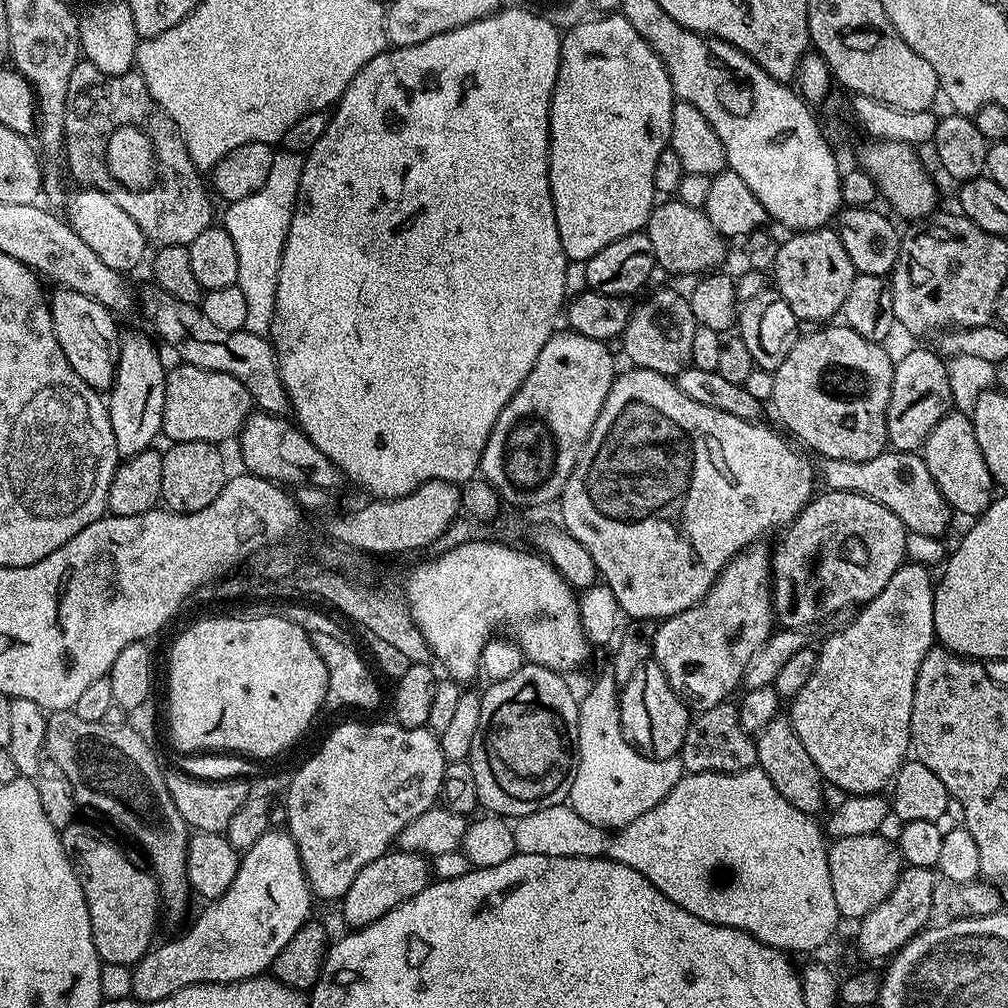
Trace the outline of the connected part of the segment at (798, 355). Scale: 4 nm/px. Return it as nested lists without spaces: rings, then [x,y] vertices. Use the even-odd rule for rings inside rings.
[[[820,326],[817,332],[801,335],[796,341],[796,345],[786,354],[786,362],[778,366],[774,373],[774,394],[770,401],[770,407],[776,411],[776,416],[805,444],[808,448],[813,448],[817,452],[817,457],[829,460],[830,458],[850,458],[850,462],[862,462],[874,458],[878,453],[885,451],[889,447],[888,431],[886,430],[886,410],[890,406],[890,386],[894,382],[894,356],[884,349],[883,343],[862,338],[853,328],[839,326],[840,328],[828,328],[832,326]]]

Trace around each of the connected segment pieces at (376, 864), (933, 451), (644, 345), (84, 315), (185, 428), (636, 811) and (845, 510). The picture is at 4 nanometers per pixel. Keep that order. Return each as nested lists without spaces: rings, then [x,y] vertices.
[[[389,850],[383,852],[374,862],[362,866],[358,870],[358,878],[346,890],[342,901],[344,907],[344,920],[349,929],[365,928],[370,922],[378,922],[382,914],[390,914],[402,902],[414,898],[430,882],[430,864],[425,857],[417,852],[401,852]]]
[[[953,410],[942,417],[938,426],[930,430],[922,455],[926,470],[930,470],[930,478],[934,478],[942,498],[946,498],[953,513],[960,515],[961,512],[967,518],[975,518],[991,506],[994,499],[992,475],[986,466],[986,458],[982,458],[982,450],[978,450],[972,421],[965,413],[963,416],[959,410]]]
[[[660,288],[657,292],[650,293],[648,300],[642,301],[640,305],[637,303],[628,315],[622,333],[623,355],[628,358],[629,365],[675,378],[692,363],[694,330],[697,326],[687,295],[683,291],[675,292],[672,288]]]
[[[57,287],[55,291],[51,293],[48,309],[54,322],[58,346],[62,346],[66,362],[70,362],[70,370],[74,370],[74,374],[78,374],[86,386],[101,394],[107,393],[116,377],[120,353],[122,332],[116,329],[117,317],[106,306],[86,298],[86,294],[78,294],[78,290]]]
[[[183,362],[177,363],[177,368],[169,367],[167,369],[168,377],[166,378],[166,402],[164,403],[164,413],[162,414],[162,432],[166,437],[169,436],[169,441],[181,444],[182,442],[210,442],[217,446],[223,445],[223,440],[239,437],[240,428],[246,422],[248,413],[253,411],[254,405],[250,394],[246,390],[246,386],[242,386],[242,382],[238,382],[238,378],[234,378],[225,372],[215,372],[214,370],[202,370],[193,364],[185,364]]]
[[[604,670],[604,673],[592,684],[592,689],[585,696],[579,697],[578,703],[578,746],[576,747],[576,777],[570,786],[570,794],[567,803],[578,814],[578,818],[586,818],[599,828],[619,830],[630,826],[634,818],[646,814],[646,810],[654,810],[674,786],[685,776],[684,764],[680,761],[679,755],[670,758],[655,760],[644,756],[632,745],[622,734],[620,725],[620,695],[618,685],[611,670]]]
[[[824,490],[813,495],[812,499],[808,501],[808,505],[800,511],[799,516],[787,525],[786,531],[783,533],[784,544],[780,544],[771,553],[771,597],[772,610],[775,613],[775,623],[781,629],[795,628],[797,630],[808,630],[811,624],[816,624],[819,620],[824,620],[827,616],[832,616],[835,612],[840,612],[843,608],[848,608],[851,604],[855,606],[863,606],[869,600],[873,600],[878,594],[882,594],[886,590],[886,582],[890,582],[890,578],[894,578],[896,571],[906,562],[904,556],[908,552],[908,539],[910,533],[905,528],[902,521],[898,518],[898,514],[894,514],[886,506],[882,506],[878,502],[874,502],[870,498],[866,498],[862,494],[854,494],[853,492],[833,492],[831,490]]]

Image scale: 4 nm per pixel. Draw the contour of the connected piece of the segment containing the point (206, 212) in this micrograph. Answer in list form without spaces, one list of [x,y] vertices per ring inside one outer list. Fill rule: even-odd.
[[[85,58],[74,66],[74,74],[70,74],[70,86],[66,90],[62,156],[68,159],[67,175],[72,175],[77,185],[95,187],[114,198],[114,202],[134,218],[149,245],[161,248],[179,244],[187,246],[202,234],[202,230],[213,227],[212,202],[208,198],[205,177],[194,166],[174,118],[154,102],[150,90],[146,90],[146,82],[135,70],[107,76]],[[117,126],[140,128],[152,143],[156,171],[162,183],[147,195],[129,195],[113,184],[104,172],[105,135]]]

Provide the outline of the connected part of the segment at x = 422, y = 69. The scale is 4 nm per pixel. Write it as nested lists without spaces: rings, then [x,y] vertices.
[[[501,7],[491,16],[484,16],[480,20],[471,20],[466,26],[458,26],[446,34],[438,34],[434,38],[426,38],[426,42],[418,42],[414,46],[405,48],[393,47],[391,50],[379,52],[346,86],[341,94],[334,111],[331,113],[326,134],[314,142],[314,146],[304,157],[304,169],[298,186],[296,206],[292,210],[289,222],[289,232],[286,234],[285,246],[282,250],[281,269],[278,270],[277,301],[274,302],[274,316],[270,339],[272,347],[276,350],[276,365],[288,392],[288,402],[291,415],[301,432],[306,433],[310,442],[340,467],[341,473],[348,476],[356,484],[361,484],[372,498],[393,500],[413,492],[427,480],[442,480],[457,478],[456,476],[476,476],[480,470],[480,459],[484,453],[486,442],[490,438],[490,430],[494,422],[498,422],[498,414],[510,402],[510,398],[526,382],[526,374],[534,370],[534,362],[538,362],[538,354],[542,354],[542,346],[552,336],[557,327],[556,315],[561,315],[566,304],[566,266],[568,255],[562,250],[562,238],[558,238],[558,222],[552,218],[552,191],[548,177],[548,127],[550,126],[550,106],[554,86],[560,69],[560,42],[562,32],[555,28],[543,15],[528,16],[524,8]]]

